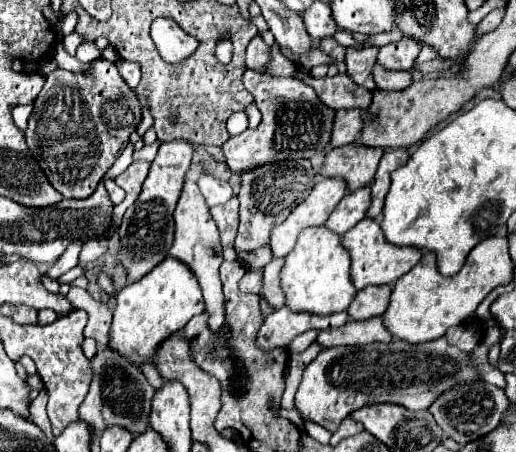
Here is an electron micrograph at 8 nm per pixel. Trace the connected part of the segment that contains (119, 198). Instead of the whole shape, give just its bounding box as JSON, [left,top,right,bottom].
[105,180,125,205]

